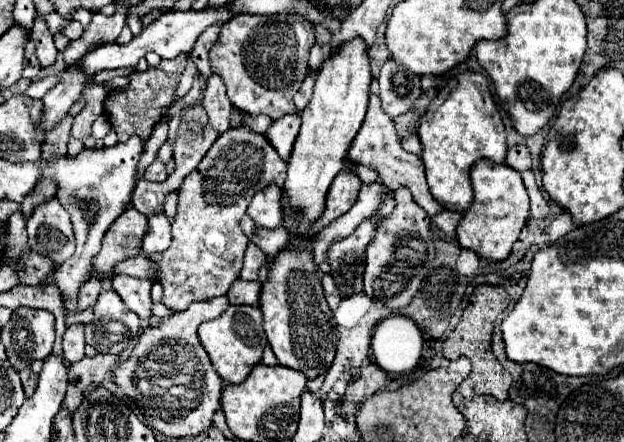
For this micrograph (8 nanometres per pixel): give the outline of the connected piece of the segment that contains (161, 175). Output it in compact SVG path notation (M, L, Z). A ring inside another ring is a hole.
M154 160L154 162L146 168L146 172L144 172L142 178L144 178L144 180L150 180L150 182L164 182L164 180L168 178L166 166L164 166L160 160Z

